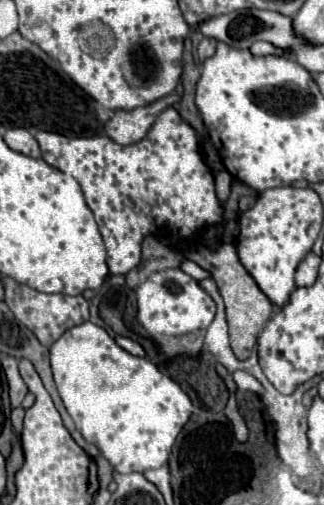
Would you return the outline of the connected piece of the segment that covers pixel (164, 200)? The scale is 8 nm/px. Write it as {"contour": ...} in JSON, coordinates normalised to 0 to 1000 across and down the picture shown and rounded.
{"contour":[[[522,212],[515,220],[503,220],[503,228],[491,228],[491,236],[478,236],[478,248],[441,279],[410,287],[361,287],[330,267],[213,275],[151,259],[114,259],[108,275],[120,279],[139,323],[194,343],[225,347],[244,358],[269,406],[287,418],[318,477],[330,485],[330,529],[349,545],[386,545],[429,525],[435,473],[460,461],[478,461],[478,453],[522,453],[534,461],[534,473],[559,473],[546,481],[559,481],[571,497],[583,477],[596,477],[602,457],[645,446],[670,446],[682,438],[688,414],[664,386],[657,347],[614,303],[608,263],[552,232],[552,224],[534,212]]]}

